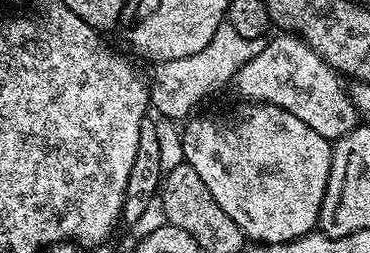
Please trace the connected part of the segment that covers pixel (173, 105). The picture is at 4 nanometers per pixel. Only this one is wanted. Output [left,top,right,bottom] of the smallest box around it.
[151,24,266,120]

